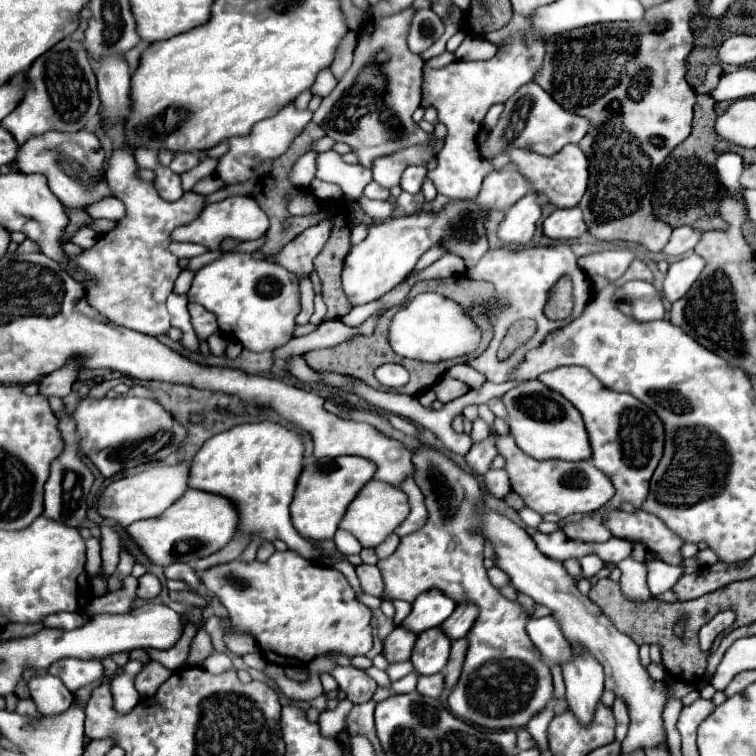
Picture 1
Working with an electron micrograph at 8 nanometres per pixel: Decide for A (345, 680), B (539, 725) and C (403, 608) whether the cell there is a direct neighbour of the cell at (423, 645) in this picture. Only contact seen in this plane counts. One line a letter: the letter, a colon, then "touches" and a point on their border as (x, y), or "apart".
A: apart
B: apart
C: apart

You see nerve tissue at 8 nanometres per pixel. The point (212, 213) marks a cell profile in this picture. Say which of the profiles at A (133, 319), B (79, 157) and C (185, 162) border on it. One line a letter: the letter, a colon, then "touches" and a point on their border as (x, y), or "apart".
A: touches (186, 223)
B: apart
C: apart

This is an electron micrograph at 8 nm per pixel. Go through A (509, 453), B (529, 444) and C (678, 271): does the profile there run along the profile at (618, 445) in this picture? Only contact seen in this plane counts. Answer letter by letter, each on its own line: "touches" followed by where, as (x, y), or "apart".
A: touches (607, 477)
B: touches (575, 407)
C: apart

